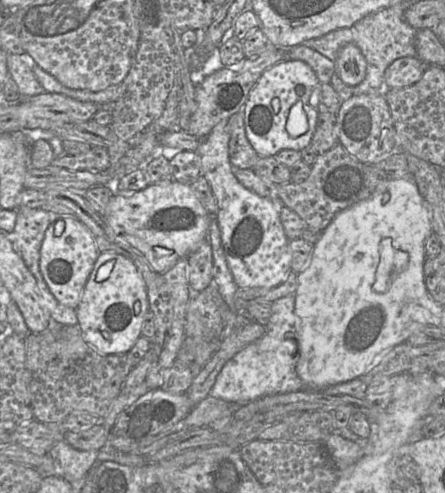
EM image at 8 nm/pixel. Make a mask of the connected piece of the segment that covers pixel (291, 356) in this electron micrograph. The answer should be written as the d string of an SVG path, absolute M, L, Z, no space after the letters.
M295 296L273 301L271 317L261 338L239 350L219 372L210 395L233 404L246 404L263 396L310 389L296 372L299 335L295 315Z

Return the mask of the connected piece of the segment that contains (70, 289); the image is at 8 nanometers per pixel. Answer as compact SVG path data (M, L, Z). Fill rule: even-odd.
M59 217L46 230L40 251L40 271L57 301L77 309L84 287L100 254L88 228L72 217Z

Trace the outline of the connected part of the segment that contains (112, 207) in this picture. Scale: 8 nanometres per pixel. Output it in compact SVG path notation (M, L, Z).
M176 180L149 184L145 189L133 193L115 193L103 216L107 225L141 254L157 273L170 269L179 259L188 257L204 240L212 220L189 184Z

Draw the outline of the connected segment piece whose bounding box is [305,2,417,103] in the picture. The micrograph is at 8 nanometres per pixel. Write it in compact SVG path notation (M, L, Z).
M403 2L388 8L371 13L349 28L331 31L319 38L306 41L305 45L318 51L328 59L335 61L339 50L348 43L356 45L366 60L366 75L357 86L346 85L335 72L329 82L343 100L357 94L368 92L384 93L384 73L387 67L396 59L416 56L415 36L416 31L405 20L405 11L412 2Z

